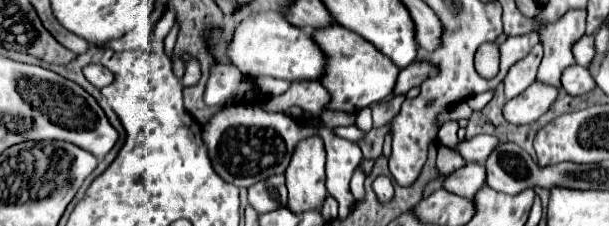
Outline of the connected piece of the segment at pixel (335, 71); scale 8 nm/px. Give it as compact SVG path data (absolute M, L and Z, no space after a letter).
M337 23L331 25L331 29L313 31L311 37L315 37L315 43L327 57L327 69L323 69L323 77L319 79L331 95L331 101L325 105L325 109L355 113L391 95L399 69L363 37L357 37L353 31Z

